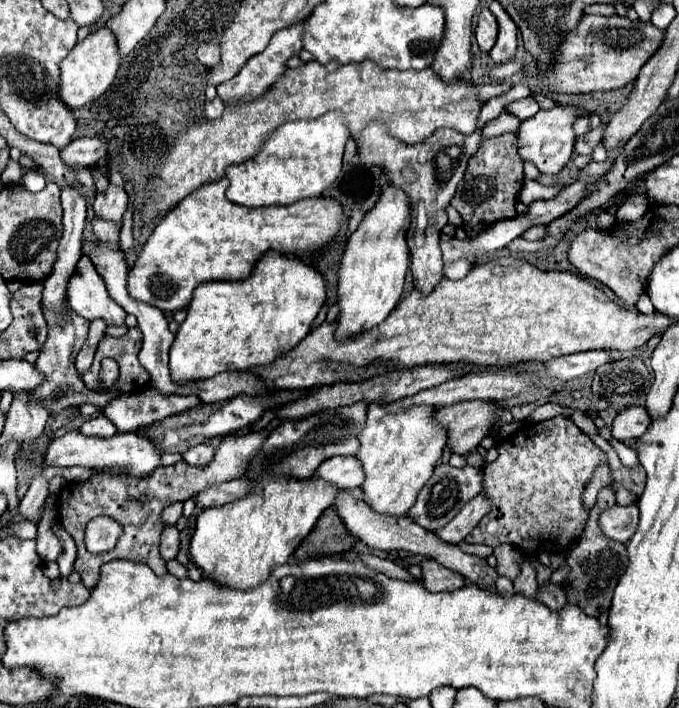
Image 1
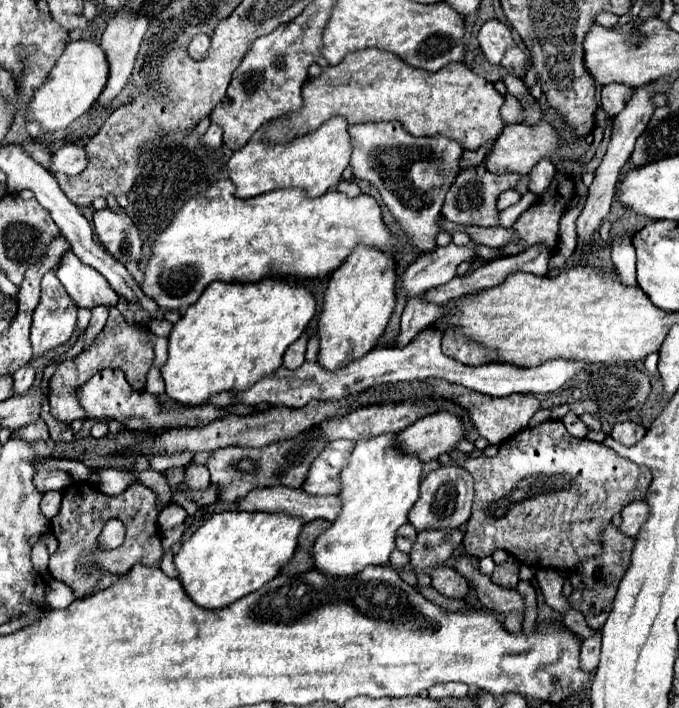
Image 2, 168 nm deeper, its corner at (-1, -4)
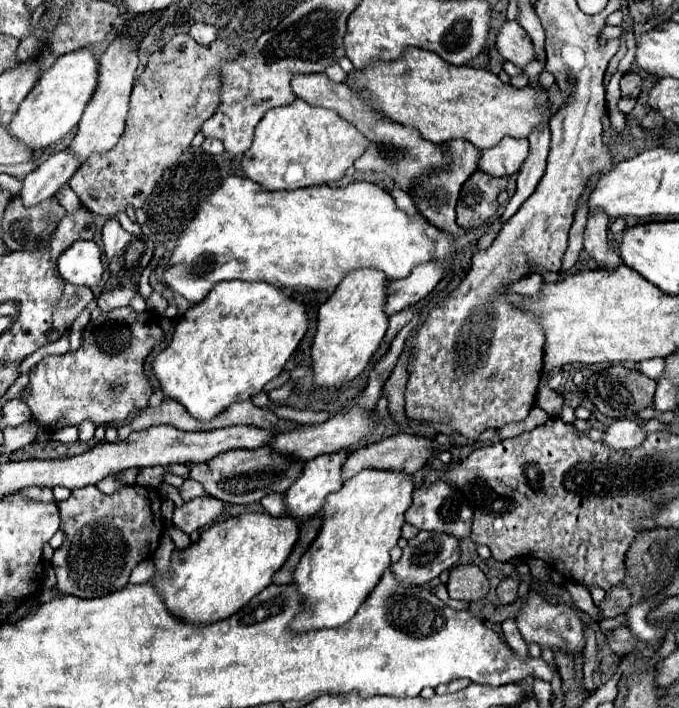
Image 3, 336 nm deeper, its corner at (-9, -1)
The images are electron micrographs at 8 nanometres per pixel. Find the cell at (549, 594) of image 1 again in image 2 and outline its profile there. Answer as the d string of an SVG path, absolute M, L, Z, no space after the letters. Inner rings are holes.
M574 608L566 610L562 616L564 616L564 620L562 620L562 622L564 622L572 632L580 634L582 638L590 638L590 636L594 634L594 630L592 630L592 628L588 628L588 624L586 624L584 616L582 616L580 612L576 612Z

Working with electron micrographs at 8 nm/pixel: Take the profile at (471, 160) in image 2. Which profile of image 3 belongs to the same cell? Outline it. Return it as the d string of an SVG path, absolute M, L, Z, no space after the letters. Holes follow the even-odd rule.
M454 139L448 143L448 153L452 157L452 161L444 167L438 167L438 169L432 169L428 171L426 175L420 175L414 183L412 183L412 199L414 199L414 205L416 209L432 223L436 225L438 229L444 229L446 233L458 237L464 233L464 229L458 227L456 223L456 204L460 195L460 187L462 183L476 171L476 163L478 163L478 157L480 157L480 151L476 147L472 147L468 141L464 139Z

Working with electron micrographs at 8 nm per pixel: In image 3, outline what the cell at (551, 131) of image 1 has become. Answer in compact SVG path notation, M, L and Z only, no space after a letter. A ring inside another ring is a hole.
M504 137L496 147L484 149L478 159L478 169L492 177L508 177L518 173L528 155L528 141L516 137Z

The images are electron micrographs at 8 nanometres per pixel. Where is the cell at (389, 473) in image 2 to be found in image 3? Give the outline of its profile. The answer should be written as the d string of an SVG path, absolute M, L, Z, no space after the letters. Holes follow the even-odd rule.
M364 469L352 479L348 479L340 491L326 497L322 505L322 527L314 543L302 555L296 571L294 571L294 587L302 599L302 611L296 619L292 619L292 631L310 631L320 627L340 627L354 613L356 605L362 605L370 591L378 585L382 573L390 567L390 549L400 539L400 527L404 525L404 513L412 505L414 483L410 475L396 471L376 471Z

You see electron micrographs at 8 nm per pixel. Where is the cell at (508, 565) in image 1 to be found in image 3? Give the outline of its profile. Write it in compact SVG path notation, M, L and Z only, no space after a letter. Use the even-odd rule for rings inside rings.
M504 579L500 585L498 585L498 589L496 589L496 593L498 593L498 601L500 601L500 605L510 605L510 603L514 603L516 599L518 599L518 579Z

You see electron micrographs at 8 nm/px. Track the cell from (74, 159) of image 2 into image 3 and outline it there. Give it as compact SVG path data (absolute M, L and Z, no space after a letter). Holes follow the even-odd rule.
M58 151L54 155L50 155L44 163L40 163L40 167L36 171L32 171L22 183L22 191L20 191L20 199L24 201L24 205L32 207L38 205L50 197L54 197L60 189L60 185L66 185L70 181L70 177L78 171L80 163L76 159L74 153L70 151Z

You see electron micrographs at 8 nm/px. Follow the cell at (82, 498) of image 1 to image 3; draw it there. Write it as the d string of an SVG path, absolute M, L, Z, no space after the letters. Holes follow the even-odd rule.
M94 485L74 489L66 501L58 503L64 533L64 543L52 557L58 591L90 599L126 587L132 569L158 547L166 526L160 508L161 497L150 487L128 485L112 495L104 495Z

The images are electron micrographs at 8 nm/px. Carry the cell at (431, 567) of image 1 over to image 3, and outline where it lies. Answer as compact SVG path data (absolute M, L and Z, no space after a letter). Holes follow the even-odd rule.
M456 565L454 569L450 569L450 579L446 587L452 599L474 603L482 601L488 595L490 583L476 565Z

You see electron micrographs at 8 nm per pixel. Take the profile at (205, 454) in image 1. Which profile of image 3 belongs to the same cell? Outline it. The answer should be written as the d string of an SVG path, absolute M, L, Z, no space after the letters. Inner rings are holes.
M186 479L186 481L182 483L182 487L180 487L180 497L182 497L184 503L186 503L186 501L192 501L192 499L196 499L196 497L204 497L204 495L206 495L204 487L202 487L200 483L196 483L196 481Z

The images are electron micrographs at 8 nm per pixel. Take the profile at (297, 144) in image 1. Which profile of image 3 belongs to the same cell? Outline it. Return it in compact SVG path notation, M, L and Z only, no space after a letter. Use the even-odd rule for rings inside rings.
M304 99L266 113L254 129L252 147L244 153L242 169L264 189L300 189L340 181L348 167L368 149L368 139L338 113L309 105Z

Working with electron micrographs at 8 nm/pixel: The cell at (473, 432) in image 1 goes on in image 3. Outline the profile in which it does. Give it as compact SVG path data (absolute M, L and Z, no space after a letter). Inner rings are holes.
M398 433L394 437L386 437L378 443L372 443L368 447L362 447L362 449L356 449L348 455L348 459L344 461L344 469L342 469L342 475L344 475L344 481L348 481L350 477L354 477L356 473L360 473L362 469L384 469L384 471L402 471L406 475L412 475L416 473L418 469L422 469L428 459L434 455L432 451L434 443L430 439L424 439L424 437L418 437L418 435L408 435L408 433Z

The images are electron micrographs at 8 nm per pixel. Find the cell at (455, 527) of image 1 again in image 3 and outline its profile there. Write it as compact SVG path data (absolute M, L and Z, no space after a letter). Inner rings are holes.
M420 531L410 539L398 563L390 567L396 581L404 587L418 587L436 579L442 571L456 565L460 545L456 537L446 533Z

